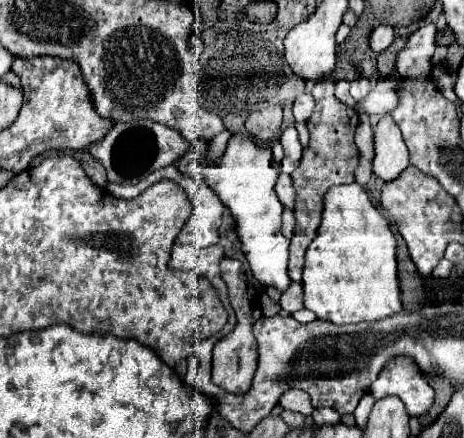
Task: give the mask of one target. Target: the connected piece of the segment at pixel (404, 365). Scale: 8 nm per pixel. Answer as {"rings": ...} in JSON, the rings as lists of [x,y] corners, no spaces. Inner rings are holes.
{"rings":[[[393,359],[385,365],[377,381],[371,385],[371,395],[383,399],[395,395],[405,403],[409,417],[421,417],[433,405],[435,391],[421,375],[413,359]]]}

